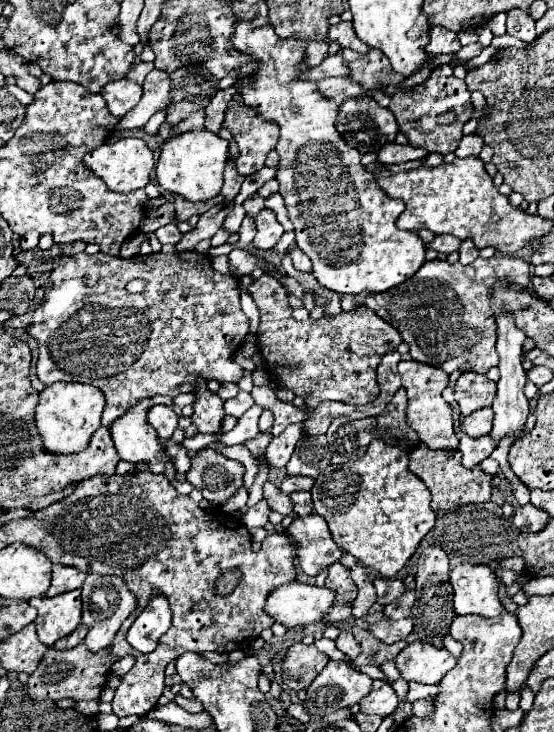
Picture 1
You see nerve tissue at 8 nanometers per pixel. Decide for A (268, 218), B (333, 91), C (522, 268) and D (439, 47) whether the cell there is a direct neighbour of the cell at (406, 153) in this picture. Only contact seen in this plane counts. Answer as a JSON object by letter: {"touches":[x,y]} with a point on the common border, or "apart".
{"A":"apart","B":"apart","C":"apart","D":"apart"}

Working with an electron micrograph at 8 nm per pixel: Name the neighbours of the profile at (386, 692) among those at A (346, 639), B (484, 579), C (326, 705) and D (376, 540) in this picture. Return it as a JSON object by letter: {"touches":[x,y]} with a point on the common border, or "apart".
{"A":"apart","B":"apart","C":{"touches":[368,693]},"D":"apart"}

